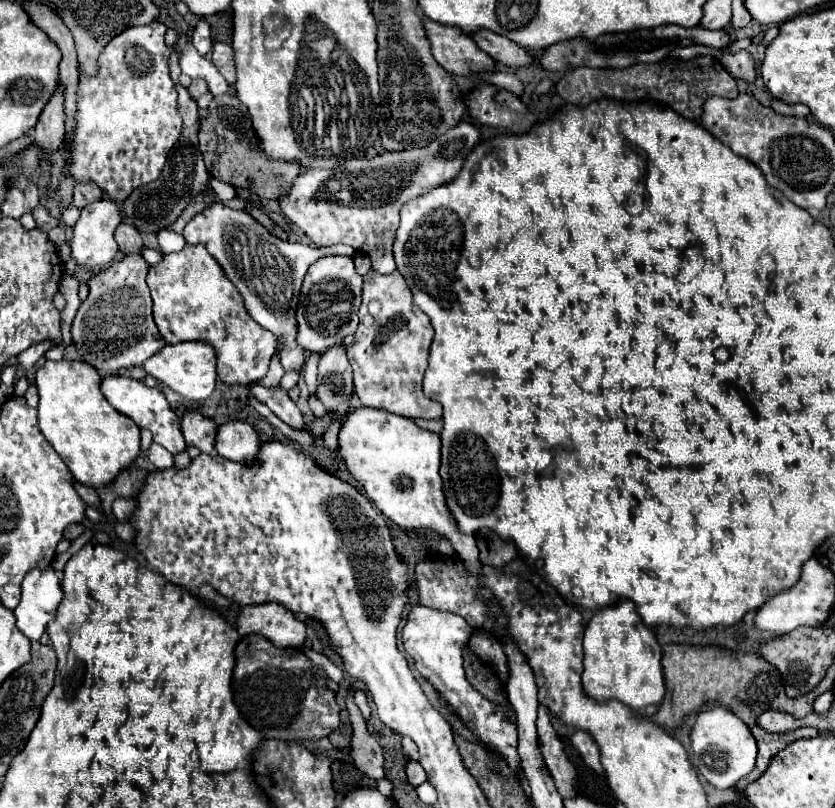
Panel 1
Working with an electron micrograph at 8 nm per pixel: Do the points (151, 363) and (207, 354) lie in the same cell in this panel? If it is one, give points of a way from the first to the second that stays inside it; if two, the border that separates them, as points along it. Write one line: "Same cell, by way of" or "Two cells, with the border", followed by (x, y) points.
Same cell, by way of (165, 368), (183, 356)

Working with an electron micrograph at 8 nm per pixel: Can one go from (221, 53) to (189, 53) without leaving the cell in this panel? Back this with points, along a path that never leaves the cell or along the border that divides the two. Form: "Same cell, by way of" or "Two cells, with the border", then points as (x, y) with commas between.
Two cells, with the border (210, 58), (214, 66), (220, 71), (220, 74), (229, 82), (232, 89)

